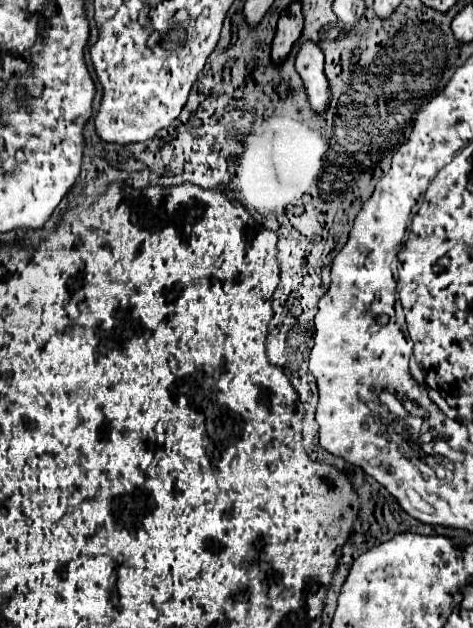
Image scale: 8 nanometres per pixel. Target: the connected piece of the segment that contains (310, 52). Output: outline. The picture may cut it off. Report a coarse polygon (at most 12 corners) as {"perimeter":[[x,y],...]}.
{"perimeter":[[303,42],[295,68],[305,82],[309,104],[329,106],[329,80],[323,74],[319,44]]}

